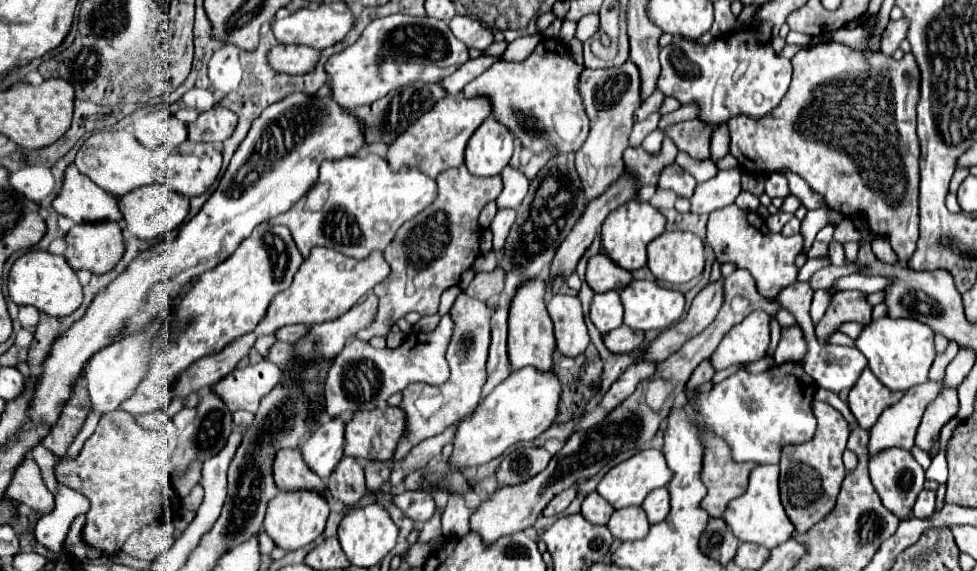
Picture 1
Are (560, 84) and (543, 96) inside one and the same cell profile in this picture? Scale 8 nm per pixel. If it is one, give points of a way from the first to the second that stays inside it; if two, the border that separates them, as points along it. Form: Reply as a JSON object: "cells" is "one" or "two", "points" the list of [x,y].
{"cells":"one","points":[[550,86]]}

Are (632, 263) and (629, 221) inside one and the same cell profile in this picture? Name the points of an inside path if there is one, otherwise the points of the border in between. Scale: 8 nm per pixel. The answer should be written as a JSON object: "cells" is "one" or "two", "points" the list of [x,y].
{"cells":"one","points":[[630,263]]}

